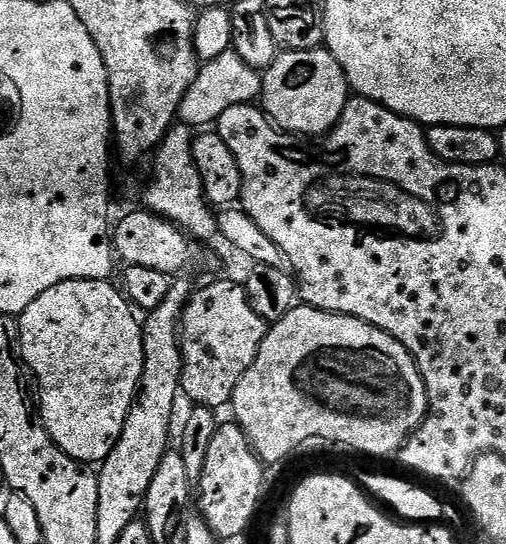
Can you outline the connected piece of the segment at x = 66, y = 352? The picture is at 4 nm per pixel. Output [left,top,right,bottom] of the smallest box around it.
[17,280,144,463]

